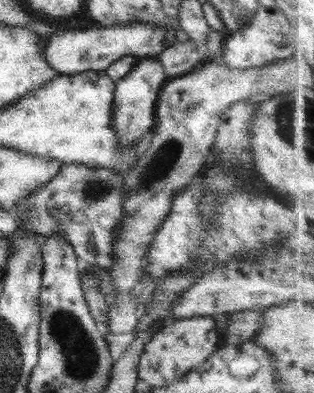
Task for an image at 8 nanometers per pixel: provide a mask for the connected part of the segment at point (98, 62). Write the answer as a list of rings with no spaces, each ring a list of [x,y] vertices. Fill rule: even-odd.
[[[132,23],[114,28],[97,27],[88,30],[58,29],[50,35],[44,47],[44,58],[52,70],[59,74],[74,75],[84,71],[106,71],[122,56],[158,58],[161,52],[172,44],[184,43],[186,34],[182,28],[162,28],[148,24]]]

